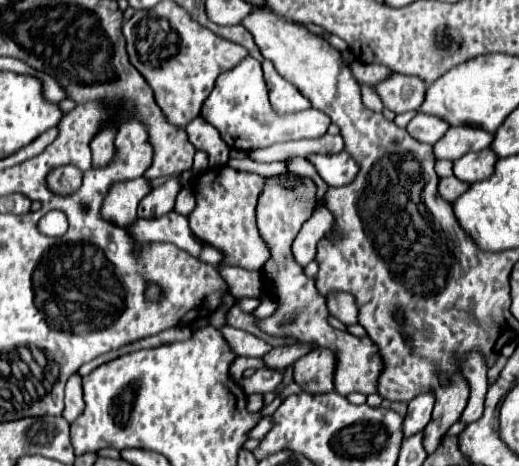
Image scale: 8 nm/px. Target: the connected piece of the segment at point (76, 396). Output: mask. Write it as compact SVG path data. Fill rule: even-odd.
M74 374L68 384L66 384L66 408L62 412L62 416L72 422L76 420L84 410L84 396L82 396L82 378L78 374Z

